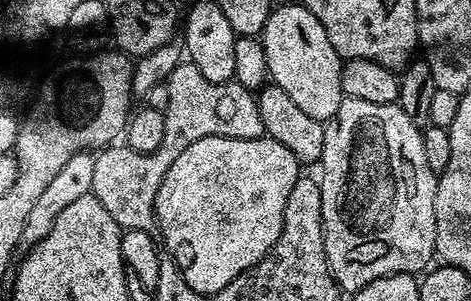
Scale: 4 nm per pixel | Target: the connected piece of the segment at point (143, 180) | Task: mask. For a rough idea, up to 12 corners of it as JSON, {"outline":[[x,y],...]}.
{"outline":[[184,60],[160,148],[111,144],[90,193],[123,230],[157,231],[156,192],[208,136],[261,138],[257,97]]}

